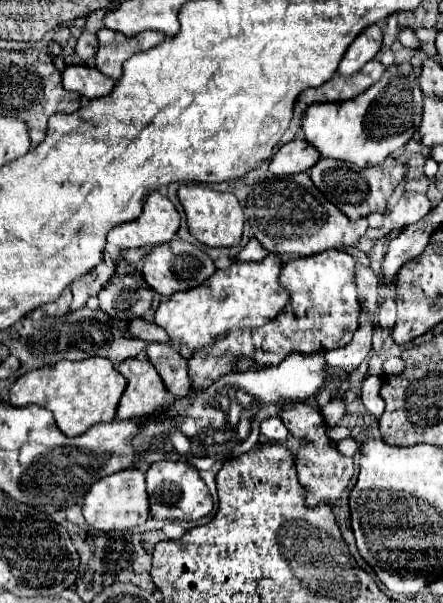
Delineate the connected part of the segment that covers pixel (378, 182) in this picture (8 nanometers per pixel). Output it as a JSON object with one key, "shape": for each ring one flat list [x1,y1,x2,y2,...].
{"shape":[[392,156,386,158,384,162,380,162,376,166,368,166,368,168,350,166,348,162,338,162,332,158,320,158,308,170,308,174,310,174,312,182,316,184,316,188,330,202,334,202,334,206,338,206,338,210,342,210,350,220,358,220,358,218,364,218,372,212,378,212,378,214,386,212,386,204,388,204,390,194,406,176,406,166,400,164]]}

